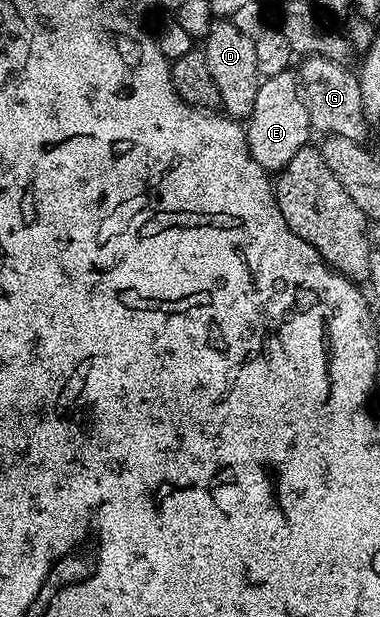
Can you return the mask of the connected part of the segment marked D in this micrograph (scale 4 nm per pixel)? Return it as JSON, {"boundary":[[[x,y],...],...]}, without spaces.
{"boundary":[[[217,19],[203,39],[203,52],[207,59],[207,67],[211,71],[211,79],[215,79],[215,87],[219,87],[224,116],[234,119],[249,118],[255,107],[257,88],[263,80],[260,71],[257,70],[253,38],[239,27],[235,27],[233,20]]]}

